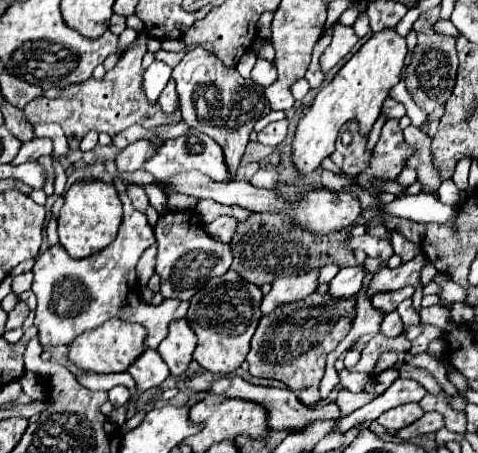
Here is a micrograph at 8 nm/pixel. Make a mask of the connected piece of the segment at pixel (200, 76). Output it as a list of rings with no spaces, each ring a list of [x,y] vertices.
[[[203,47],[187,51],[183,61],[173,69],[173,79],[177,81],[183,121],[189,127],[213,137],[223,147],[229,171],[235,173],[257,119],[271,113],[269,101],[265,99],[265,89],[251,79],[239,77],[235,69],[207,69],[207,51]]]

